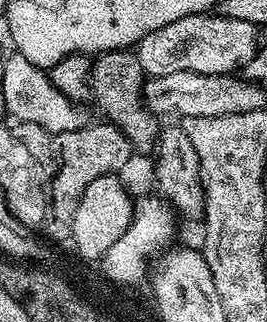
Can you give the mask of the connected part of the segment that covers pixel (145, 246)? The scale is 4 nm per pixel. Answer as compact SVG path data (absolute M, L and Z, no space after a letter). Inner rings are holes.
M159 196L144 197L141 200L139 198L133 204L132 223L126 234L122 235L98 262L101 276L120 287L136 285L143 278L145 280L150 259L153 256L154 259L157 253L167 250L173 244L172 239L176 233L175 220L177 221L175 212Z

